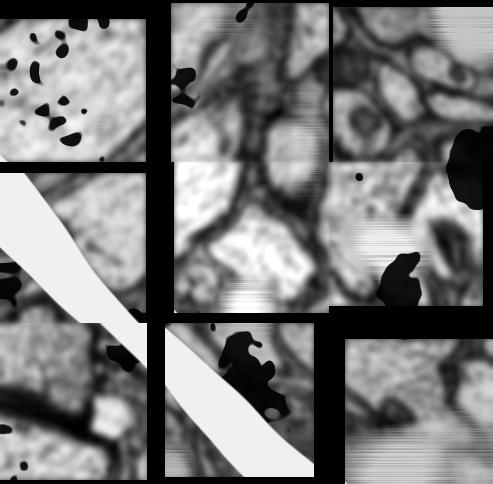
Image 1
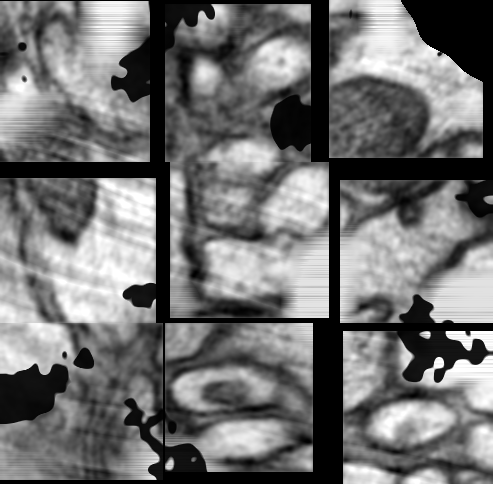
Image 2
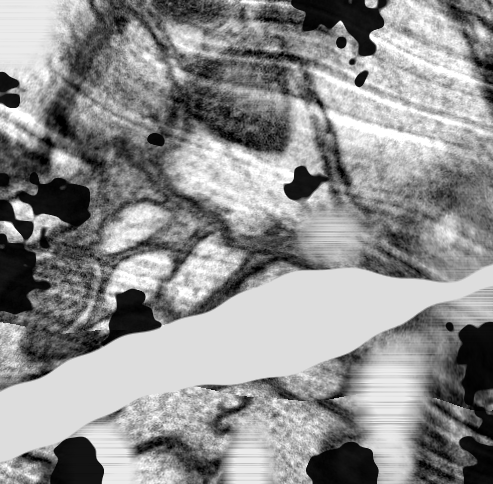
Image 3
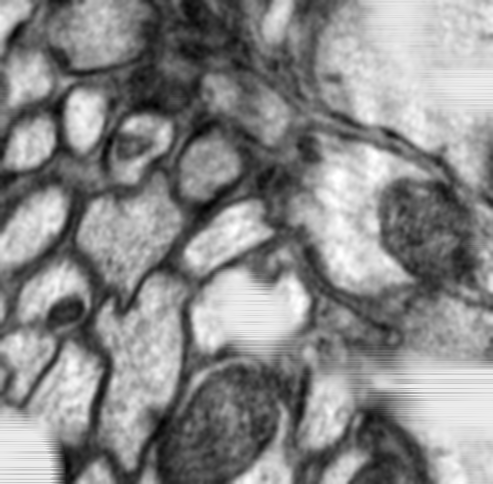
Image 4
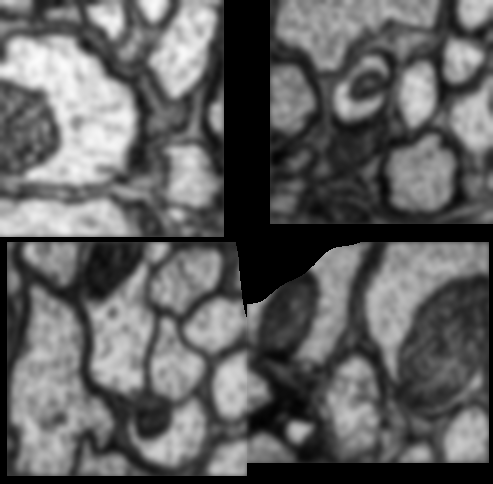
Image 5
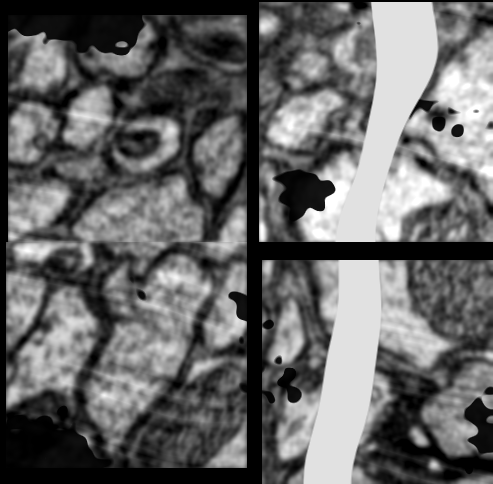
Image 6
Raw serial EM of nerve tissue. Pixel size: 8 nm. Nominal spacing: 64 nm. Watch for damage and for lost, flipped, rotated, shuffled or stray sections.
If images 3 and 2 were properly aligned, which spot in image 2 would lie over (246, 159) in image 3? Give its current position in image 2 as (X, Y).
(102, 216)

